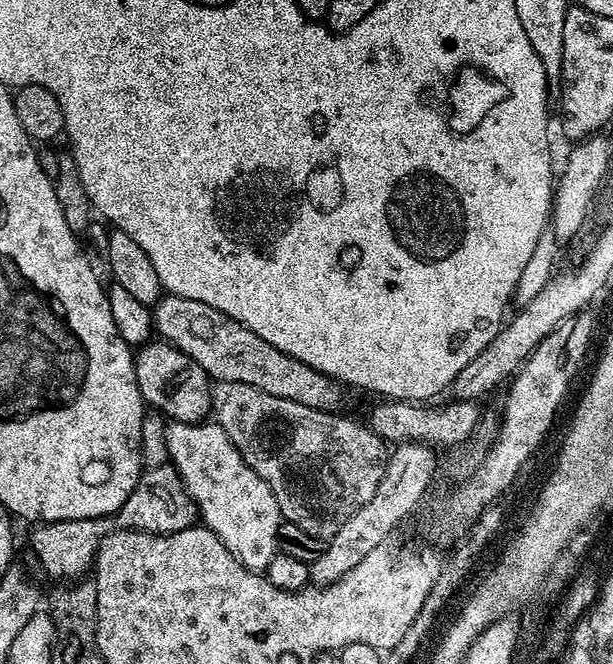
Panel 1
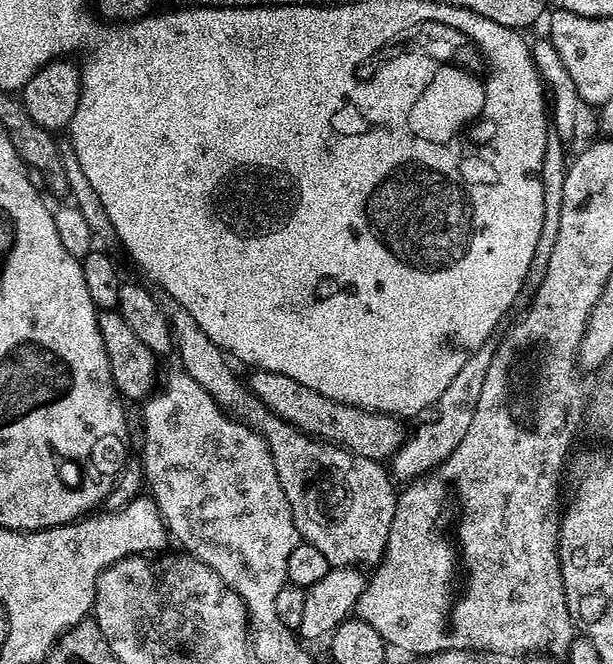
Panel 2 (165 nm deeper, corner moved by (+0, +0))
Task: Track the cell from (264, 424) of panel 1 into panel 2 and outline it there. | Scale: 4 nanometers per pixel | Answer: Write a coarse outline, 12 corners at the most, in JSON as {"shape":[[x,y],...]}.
{"shape":[[173,296],[179,367],[270,446],[301,541],[379,565],[389,469],[278,418]]}

